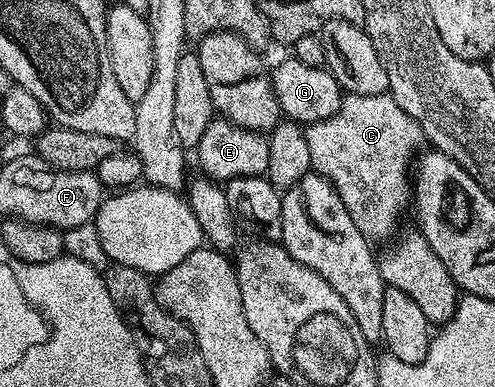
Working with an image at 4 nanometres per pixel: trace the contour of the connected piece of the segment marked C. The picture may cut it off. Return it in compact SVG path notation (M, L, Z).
M349 94L342 99L339 110L335 110L331 118L308 125L305 137L307 147L311 149L312 171L331 182L339 198L343 198L343 206L347 206L351 222L359 226L366 240L388 241L398 231L397 219L400 218L401 211L411 204L411 165L418 155L417 147L423 144L421 128L415 118L411 118L407 110L403 110L403 106L393 100L392 95Z

